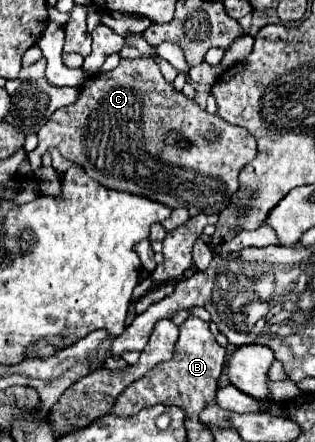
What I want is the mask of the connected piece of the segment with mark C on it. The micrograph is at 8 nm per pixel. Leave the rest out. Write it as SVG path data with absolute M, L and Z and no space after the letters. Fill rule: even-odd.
M145 57L121 59L113 71L89 77L79 87L77 101L73 105L57 109L37 135L37 149L27 155L33 169L41 165L41 155L45 153L45 149L57 147L65 159L81 165L95 181L101 181L111 189L131 191L145 197L149 195L151 199L163 201L173 209L185 207L191 217L199 213L219 215L239 189L239 171L257 155L257 141L247 129L231 125L221 117L201 109L193 99L177 91L173 83L165 81L157 63ZM169 129L189 137L189 141L193 141L193 149L183 151L163 145L161 133L167 133Z

